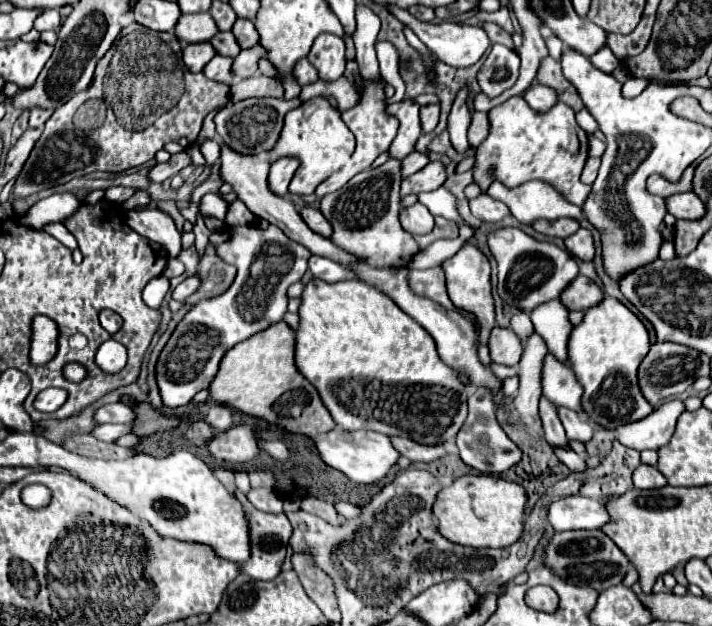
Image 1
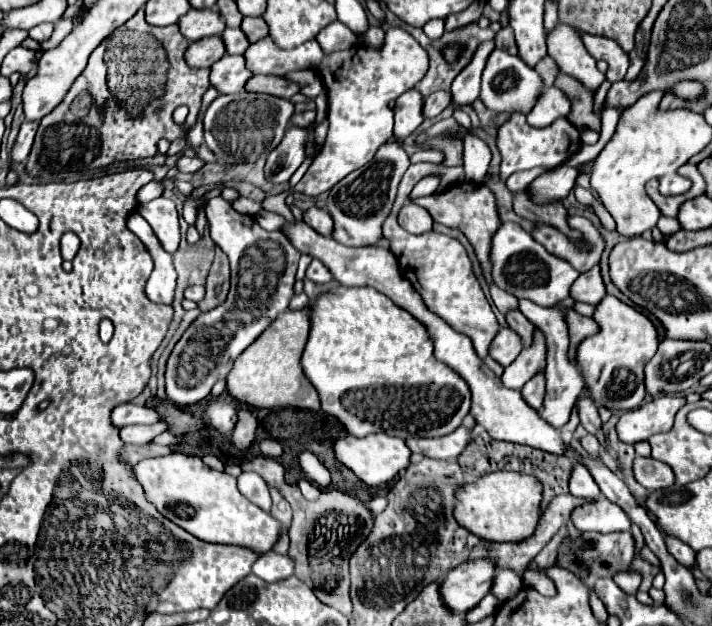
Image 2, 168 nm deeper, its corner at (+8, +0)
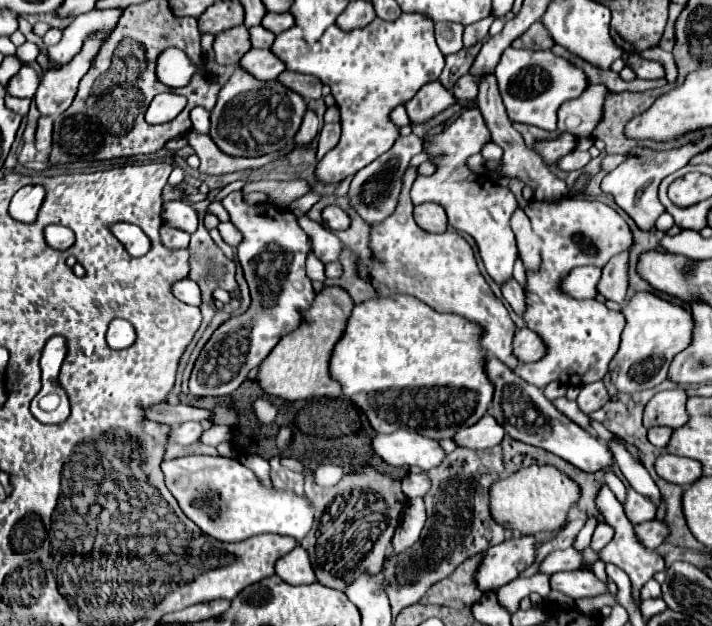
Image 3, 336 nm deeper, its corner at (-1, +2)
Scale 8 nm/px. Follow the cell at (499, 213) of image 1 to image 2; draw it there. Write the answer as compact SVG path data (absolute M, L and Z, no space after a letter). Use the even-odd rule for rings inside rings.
M461 182L457 186L449 186L445 188L439 196L431 194L431 196L423 196L423 198L415 198L411 200L413 204L417 206L423 206L425 210L429 210L429 214L433 216L435 222L443 224L443 226L449 226L449 228L457 228L459 232L465 234L465 238L469 240L473 246L477 260L481 264L481 270L483 270L483 276L489 284L489 290L491 290L491 298L495 302L495 306L505 314L513 308L517 308L517 298L513 298L513 294L501 290L499 286L495 286L493 278L491 278L491 238L497 230L497 226L501 224L499 220L499 212L497 212L497 200L495 200L495 194L483 186L483 184L473 184L473 182Z

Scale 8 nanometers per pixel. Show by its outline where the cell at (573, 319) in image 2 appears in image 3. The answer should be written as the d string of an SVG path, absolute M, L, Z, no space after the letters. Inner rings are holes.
M574 196L560 200L558 204L532 200L524 212L532 222L532 230L542 238L542 268L540 272L528 272L524 322L542 338L542 342L546 344L546 354L536 362L518 364L514 372L522 380L538 388L544 388L550 382L560 382L566 386L584 386L602 380L608 372L610 358L618 350L620 334L626 320L622 312L608 310L598 300L576 300L562 294L558 282L576 266L594 264L602 268L612 256L630 248L632 232L624 218L620 218L620 214L610 206ZM574 234L582 234L584 240L596 244L598 256L586 256L582 248L574 244Z

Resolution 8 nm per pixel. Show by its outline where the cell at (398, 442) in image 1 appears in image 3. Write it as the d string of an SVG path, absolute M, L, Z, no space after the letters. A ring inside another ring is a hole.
M486 414L474 426L458 430L454 436L454 442L458 448L484 450L484 448L498 446L502 442L502 438L504 438L504 428L492 416Z

